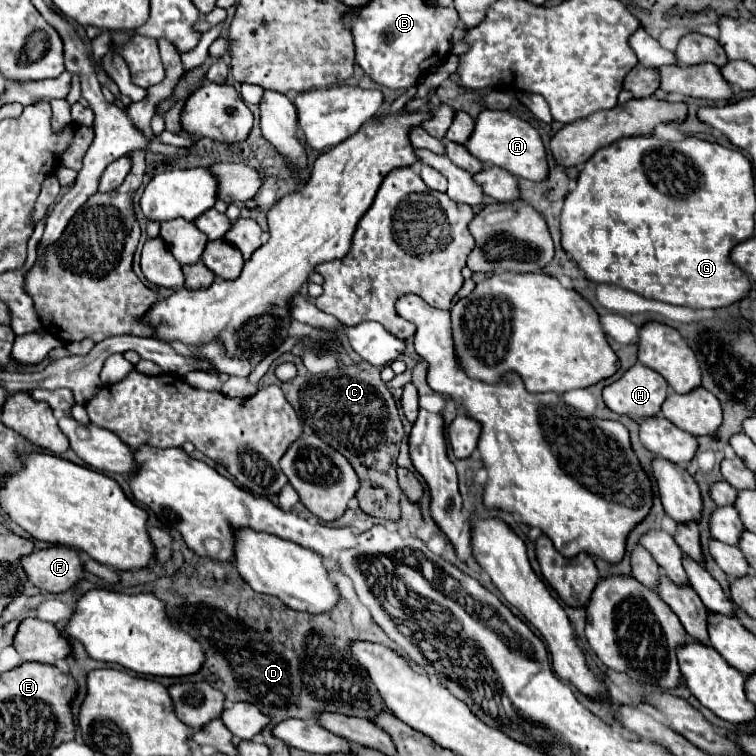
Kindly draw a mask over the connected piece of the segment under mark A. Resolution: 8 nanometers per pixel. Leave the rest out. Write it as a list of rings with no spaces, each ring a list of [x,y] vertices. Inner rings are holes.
[[[491,109],[481,111],[465,147],[483,163],[501,167],[517,177],[525,177],[529,181],[547,179],[549,173],[547,151],[543,147],[539,133],[527,121],[519,119],[517,115],[511,115],[509,111],[491,111]]]

